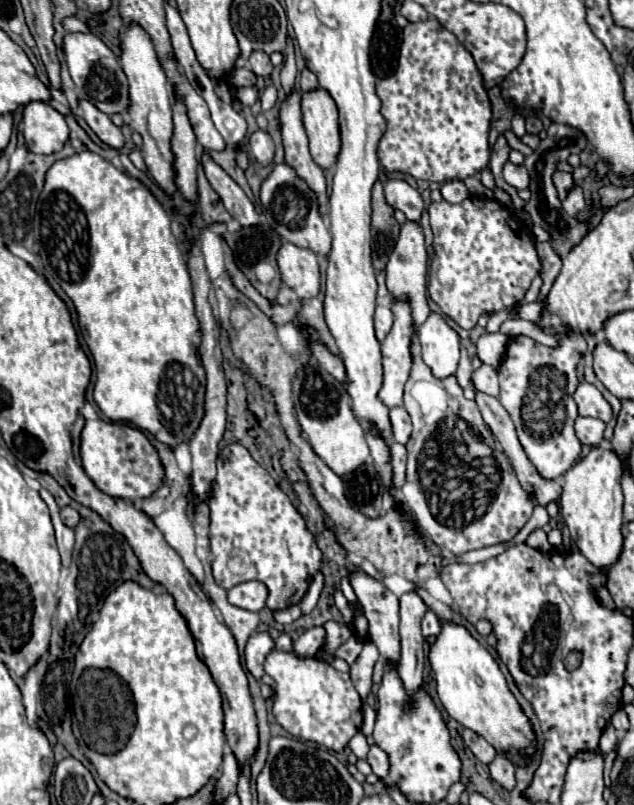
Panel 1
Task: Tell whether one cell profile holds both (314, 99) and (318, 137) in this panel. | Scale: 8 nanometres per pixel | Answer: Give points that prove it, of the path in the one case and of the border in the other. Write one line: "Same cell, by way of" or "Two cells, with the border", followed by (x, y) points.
Same cell, by way of (320, 135)

